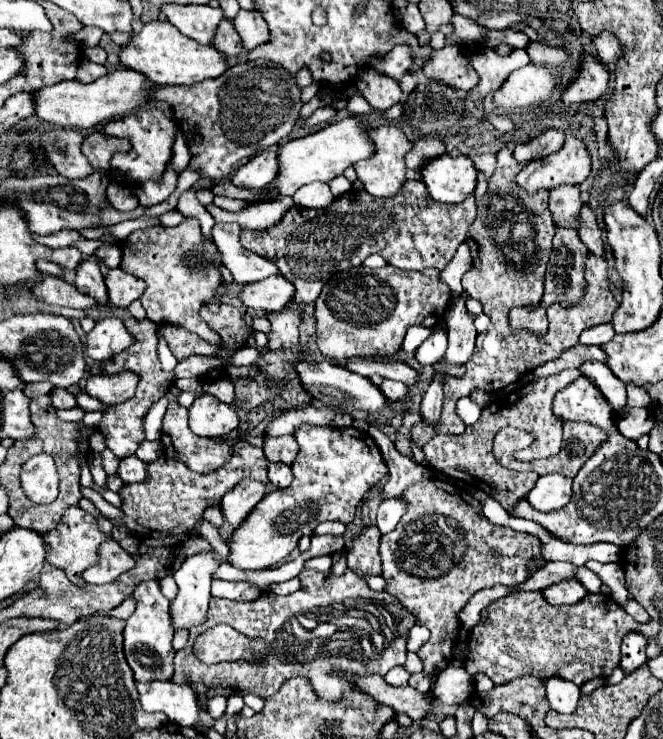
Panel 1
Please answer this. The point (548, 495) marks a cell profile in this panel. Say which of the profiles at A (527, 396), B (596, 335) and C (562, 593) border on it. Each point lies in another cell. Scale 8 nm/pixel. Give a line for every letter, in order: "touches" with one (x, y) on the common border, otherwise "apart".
A: touches (532, 487)
B: apart
C: apart

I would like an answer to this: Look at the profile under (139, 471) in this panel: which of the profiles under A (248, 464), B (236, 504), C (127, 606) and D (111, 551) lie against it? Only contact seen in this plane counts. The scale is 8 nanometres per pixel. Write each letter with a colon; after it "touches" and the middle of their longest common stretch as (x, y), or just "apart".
A: touches (142, 481)
B: apart
C: apart
D: apart

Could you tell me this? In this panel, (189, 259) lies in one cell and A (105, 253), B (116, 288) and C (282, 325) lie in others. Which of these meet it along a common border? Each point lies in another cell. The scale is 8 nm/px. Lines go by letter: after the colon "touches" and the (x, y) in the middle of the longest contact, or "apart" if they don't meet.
A: touches (121, 254)
B: touches (135, 277)
C: apart

